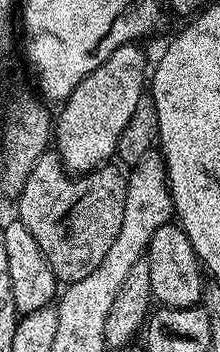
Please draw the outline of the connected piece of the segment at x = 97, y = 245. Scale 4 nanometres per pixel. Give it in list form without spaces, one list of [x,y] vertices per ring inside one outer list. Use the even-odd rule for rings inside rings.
[[[47,150],[36,162],[32,174],[28,174],[28,192],[22,192],[16,198],[17,219],[21,220],[24,226],[28,226],[28,230],[32,230],[32,238],[36,238],[36,246],[40,246],[48,266],[52,266],[52,274],[63,285],[75,284],[80,282],[80,278],[88,278],[90,269],[100,266],[104,254],[108,254],[108,246],[114,241],[124,222],[126,176],[123,173],[120,174],[117,167],[108,166],[108,196],[110,196],[112,212],[96,214],[98,226],[92,226],[92,224],[80,226],[80,254],[74,256],[74,250],[70,248],[72,242],[54,240],[54,238],[58,238],[58,232],[62,230],[62,226],[56,226],[60,216],[66,212],[66,208],[76,200],[76,196],[82,190],[86,190],[86,188],[82,182],[78,182],[78,174],[68,174],[62,167],[62,161],[59,160],[57,151]],[[25,194],[28,194],[28,198]],[[30,198],[36,198],[36,200],[34,200],[34,204],[28,202],[28,208],[26,208],[26,200],[30,200]],[[62,200],[66,200],[68,206],[64,206]]]

